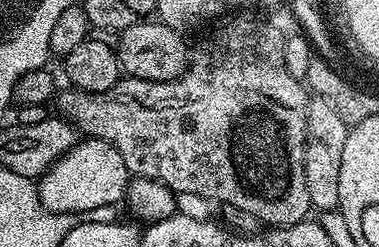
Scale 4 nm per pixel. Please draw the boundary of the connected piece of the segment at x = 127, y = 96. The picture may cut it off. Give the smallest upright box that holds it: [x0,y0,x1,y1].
[57,18,313,227]

